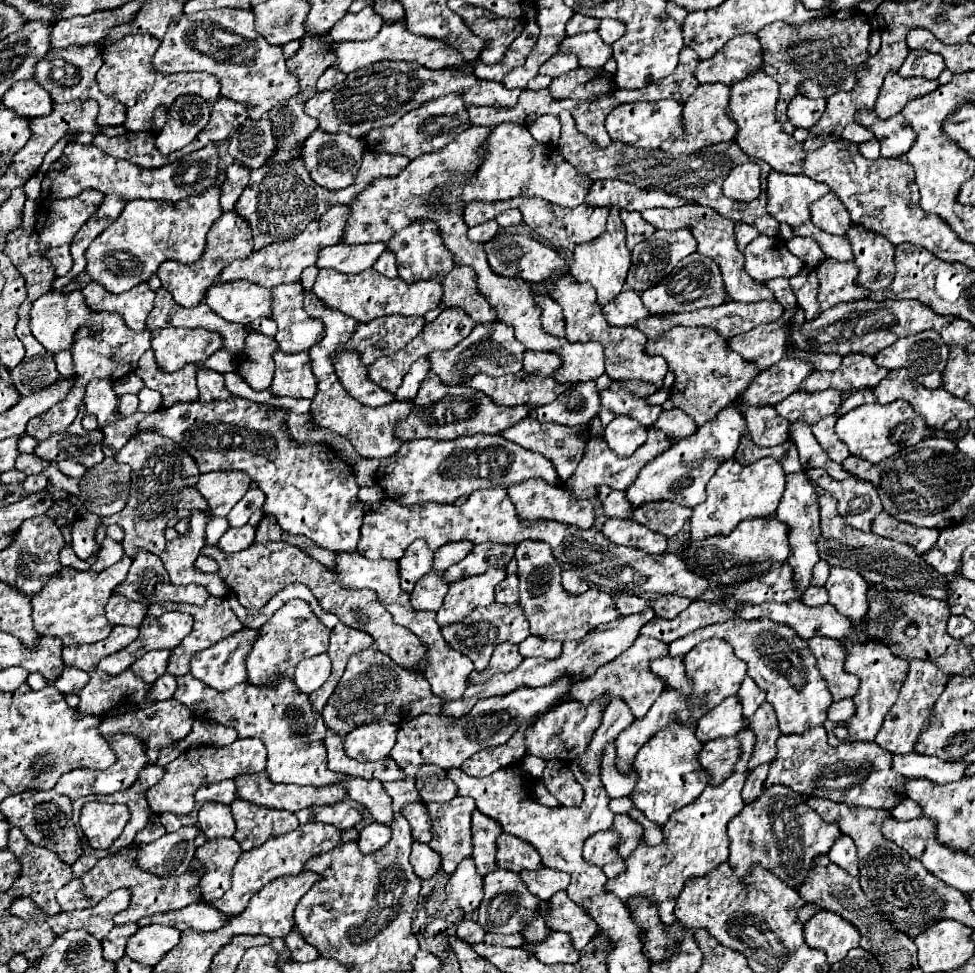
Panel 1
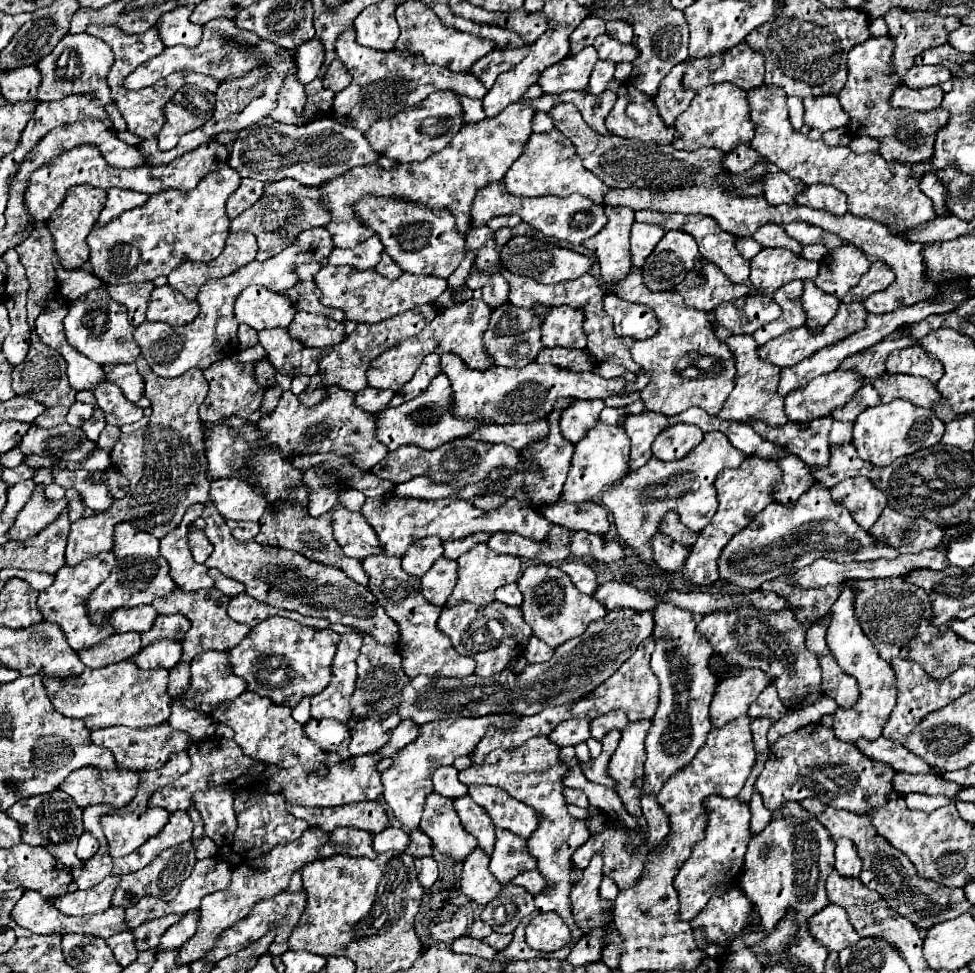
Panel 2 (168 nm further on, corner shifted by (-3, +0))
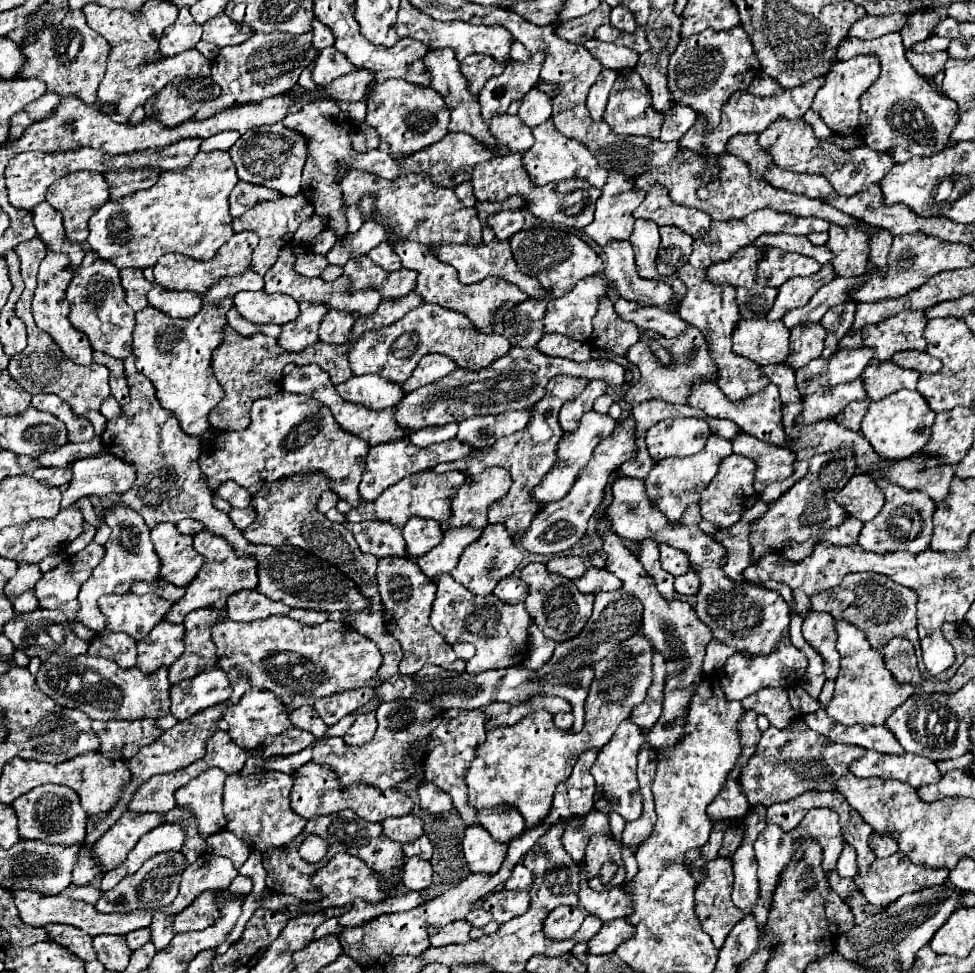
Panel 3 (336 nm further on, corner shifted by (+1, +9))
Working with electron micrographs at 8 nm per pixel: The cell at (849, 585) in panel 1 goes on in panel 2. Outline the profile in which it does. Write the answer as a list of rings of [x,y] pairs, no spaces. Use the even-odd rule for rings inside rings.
[[[843,582],[839,598],[835,600],[835,604],[831,608],[833,618],[827,628],[829,650],[833,652],[841,670],[845,670],[853,678],[857,678],[859,692],[861,692],[861,696],[853,708],[849,708],[849,710],[839,708],[833,714],[833,732],[835,732],[835,738],[841,742],[857,742],[861,738],[877,740],[881,736],[881,730],[883,730],[883,726],[895,706],[895,700],[897,700],[897,686],[895,686],[897,676],[893,674],[893,668],[889,666],[889,662],[877,654],[877,648],[873,646],[873,642],[863,634],[863,630],[855,618],[855,610],[853,610],[855,596],[857,596],[857,588],[851,582]]]

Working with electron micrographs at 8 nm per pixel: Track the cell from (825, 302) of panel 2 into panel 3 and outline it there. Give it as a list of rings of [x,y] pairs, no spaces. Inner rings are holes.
[[[817,323],[793,327],[789,339],[789,357],[785,357],[785,361],[781,363],[791,369],[805,367],[809,361],[821,357],[823,339],[825,339],[825,329],[821,329],[821,325]]]

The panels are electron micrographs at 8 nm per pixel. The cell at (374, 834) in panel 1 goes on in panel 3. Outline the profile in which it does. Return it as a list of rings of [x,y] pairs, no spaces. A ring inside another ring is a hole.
[[[405,815],[405,817],[395,817],[395,819],[389,817],[383,821],[383,833],[393,841],[409,843],[423,835],[423,821],[415,815]]]

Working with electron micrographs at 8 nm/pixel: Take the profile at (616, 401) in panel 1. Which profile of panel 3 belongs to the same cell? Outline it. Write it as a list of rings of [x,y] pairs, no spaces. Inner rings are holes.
[[[511,347],[509,353],[493,365],[477,371],[465,371],[457,367],[447,377],[433,381],[421,389],[415,389],[411,393],[405,393],[405,397],[395,405],[395,421],[405,431],[417,431],[431,425],[447,425],[447,423],[459,423],[469,417],[477,415],[499,415],[505,411],[515,409],[531,409],[543,395],[545,385],[555,375],[571,375],[571,377],[585,377],[589,381],[603,379],[607,385],[621,385],[625,369],[619,363],[613,361],[585,361],[585,363],[573,363],[569,359],[561,357],[549,357],[541,351],[533,349],[521,349]]]

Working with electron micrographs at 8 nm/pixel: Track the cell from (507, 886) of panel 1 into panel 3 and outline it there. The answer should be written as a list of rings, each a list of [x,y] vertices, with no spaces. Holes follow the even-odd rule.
[[[499,889],[483,901],[483,909],[493,915],[495,923],[503,925],[513,917],[523,915],[529,909],[529,893],[527,891]]]

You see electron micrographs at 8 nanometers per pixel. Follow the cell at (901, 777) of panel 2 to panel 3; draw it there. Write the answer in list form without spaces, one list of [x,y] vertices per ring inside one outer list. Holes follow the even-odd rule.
[[[865,751],[861,759],[855,761],[853,775],[857,777],[881,777],[881,779],[897,779],[909,783],[911,787],[921,787],[939,781],[937,765],[913,753],[903,755],[881,755],[877,751]]]

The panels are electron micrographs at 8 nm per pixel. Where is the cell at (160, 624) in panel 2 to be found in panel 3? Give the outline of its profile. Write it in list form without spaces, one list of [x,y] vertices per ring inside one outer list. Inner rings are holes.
[[[203,529],[201,533],[195,535],[193,547],[197,553],[201,553],[205,557],[205,565],[197,573],[197,577],[191,581],[191,585],[187,587],[187,593],[167,613],[165,621],[169,621],[169,623],[183,623],[187,613],[191,613],[195,609],[203,609],[203,607],[223,611],[229,595],[233,595],[241,589],[255,589],[257,587],[257,561],[253,561],[253,557],[237,555],[233,545],[229,545],[223,537],[217,537],[217,535],[209,533],[207,529]]]

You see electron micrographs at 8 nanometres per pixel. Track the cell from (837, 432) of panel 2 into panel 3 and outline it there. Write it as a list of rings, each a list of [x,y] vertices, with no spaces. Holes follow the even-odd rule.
[[[865,399],[865,401],[853,401],[853,403],[849,403],[849,405],[835,417],[835,421],[837,421],[839,425],[847,427],[849,431],[859,431],[859,429],[861,429],[861,421],[863,421],[867,409],[869,409],[869,401],[867,401],[867,399]]]

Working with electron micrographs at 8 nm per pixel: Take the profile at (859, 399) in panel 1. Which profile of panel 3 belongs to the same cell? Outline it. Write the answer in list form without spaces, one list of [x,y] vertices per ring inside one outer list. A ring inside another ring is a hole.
[[[859,379],[845,385],[817,389],[809,397],[803,397],[803,411],[797,417],[797,425],[811,425],[823,419],[833,419],[851,401],[859,401],[865,397],[865,387]]]

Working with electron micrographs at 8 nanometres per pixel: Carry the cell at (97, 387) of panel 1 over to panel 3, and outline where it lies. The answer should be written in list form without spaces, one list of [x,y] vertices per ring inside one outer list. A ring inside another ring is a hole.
[[[47,249],[47,255],[39,265],[39,285],[37,285],[37,291],[33,297],[33,319],[41,331],[45,331],[53,337],[53,341],[61,347],[61,351],[71,361],[75,361],[79,365],[89,365],[91,355],[93,355],[89,339],[85,337],[85,333],[81,333],[81,331],[73,329],[73,325],[69,325],[69,303],[65,299],[65,289],[69,287],[71,277],[73,277],[73,267],[69,263],[69,257],[65,257],[65,253],[55,253],[55,251]]]

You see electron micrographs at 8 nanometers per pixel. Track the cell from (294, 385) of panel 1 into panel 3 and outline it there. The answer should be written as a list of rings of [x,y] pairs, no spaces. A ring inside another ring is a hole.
[[[301,303],[301,315],[283,325],[283,333],[279,337],[279,345],[289,351],[303,351],[305,347],[319,341],[319,325],[329,307],[323,303]]]

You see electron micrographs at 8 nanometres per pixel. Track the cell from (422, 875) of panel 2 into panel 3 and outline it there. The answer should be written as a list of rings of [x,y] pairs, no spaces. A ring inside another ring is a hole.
[[[407,857],[405,859],[401,879],[403,879],[403,885],[409,891],[427,889],[431,885],[431,875],[433,875],[433,869],[431,869],[429,861],[423,861],[423,859],[417,859],[417,857]]]

